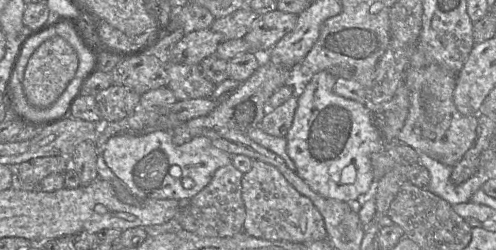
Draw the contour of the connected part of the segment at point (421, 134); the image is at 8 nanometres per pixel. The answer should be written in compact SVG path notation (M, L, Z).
M415 49L403 80L409 90L409 113L396 141L453 168L474 144L478 125L477 116L461 114L454 104L456 79L441 66L428 63L423 52Z

